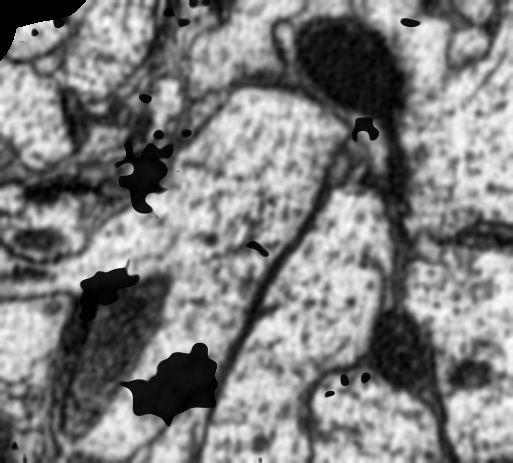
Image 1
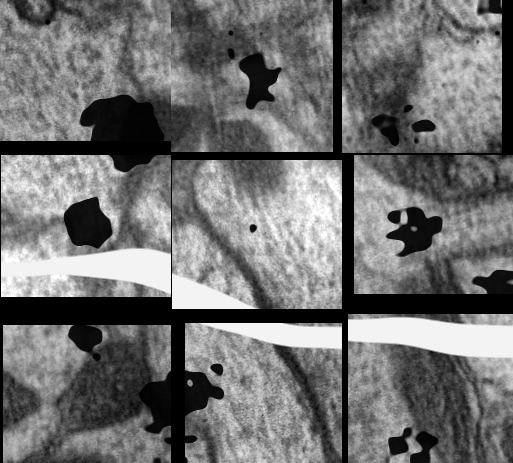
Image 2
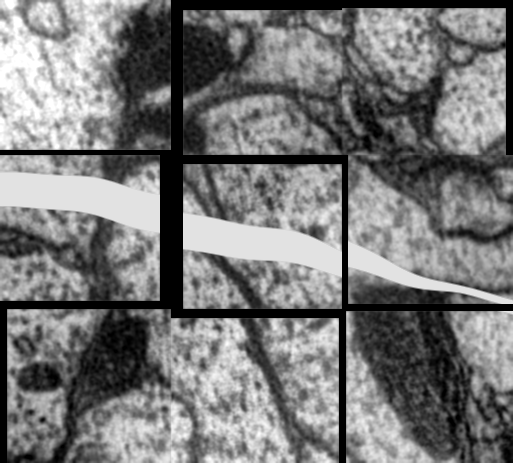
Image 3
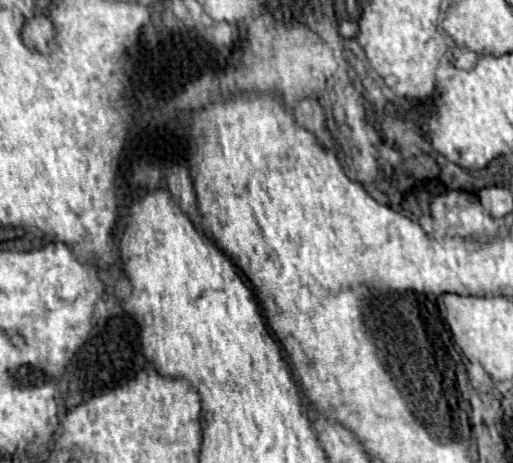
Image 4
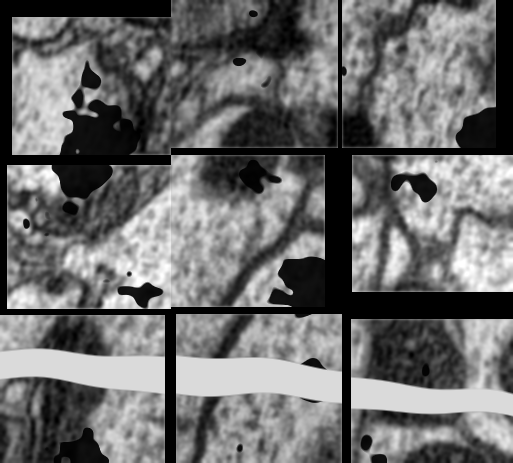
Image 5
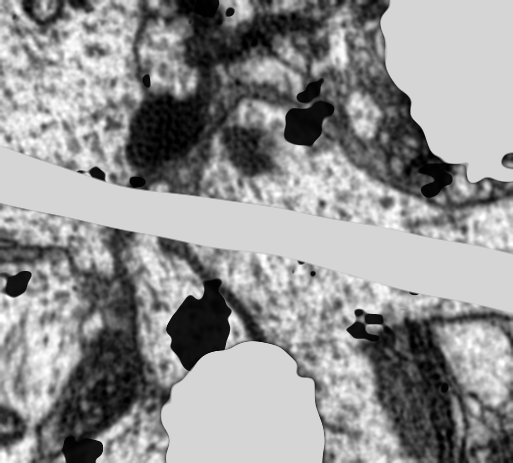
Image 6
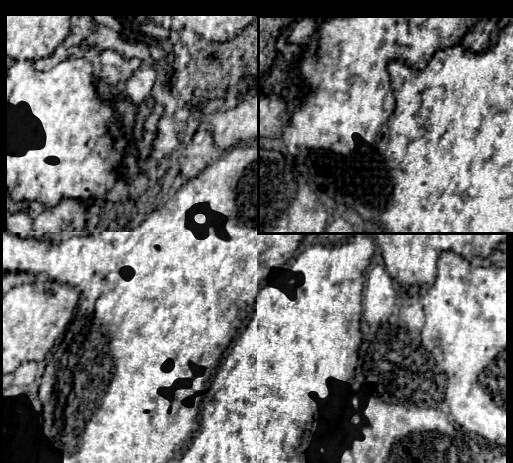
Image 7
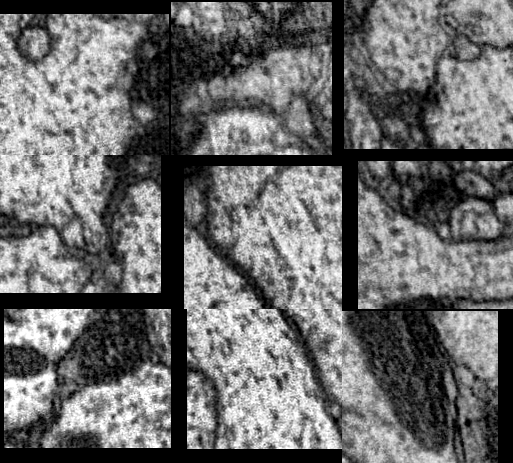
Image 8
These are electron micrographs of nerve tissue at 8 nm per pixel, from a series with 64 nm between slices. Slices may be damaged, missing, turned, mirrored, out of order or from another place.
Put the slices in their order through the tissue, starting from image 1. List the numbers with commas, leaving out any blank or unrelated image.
1, 3, 4, 8, 6, 2, 7, 5

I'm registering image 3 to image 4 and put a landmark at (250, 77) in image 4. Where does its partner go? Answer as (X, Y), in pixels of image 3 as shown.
(263, 79)

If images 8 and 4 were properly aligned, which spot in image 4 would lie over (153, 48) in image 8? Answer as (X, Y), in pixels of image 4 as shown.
(156, 35)

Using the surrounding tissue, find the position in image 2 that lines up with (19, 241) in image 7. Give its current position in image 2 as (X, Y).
(508, 203)

